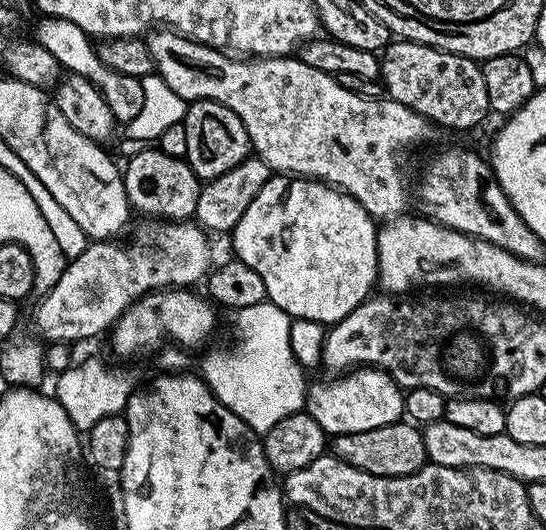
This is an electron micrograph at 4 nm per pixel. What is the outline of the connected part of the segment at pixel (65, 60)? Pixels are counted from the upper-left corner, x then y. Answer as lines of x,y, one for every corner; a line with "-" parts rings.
43,16
34,29
35,42
46,49
69,74
89,79
103,95
109,109
119,124
129,125
133,117
140,113
144,105
143,85
139,78
116,72
102,63
94,48
93,40
78,25
63,18

